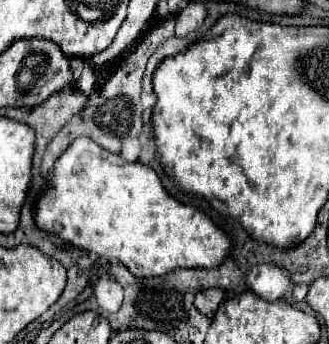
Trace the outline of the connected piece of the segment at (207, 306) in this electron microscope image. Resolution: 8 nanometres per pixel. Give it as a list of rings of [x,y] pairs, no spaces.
[[[214,287],[214,289],[204,289],[204,291],[200,291],[198,295],[196,295],[196,301],[194,301],[194,305],[196,305],[196,309],[200,311],[200,313],[204,313],[206,317],[212,317],[214,313],[216,313],[216,309],[220,307],[220,303],[224,301],[224,289],[218,289],[218,287]]]

